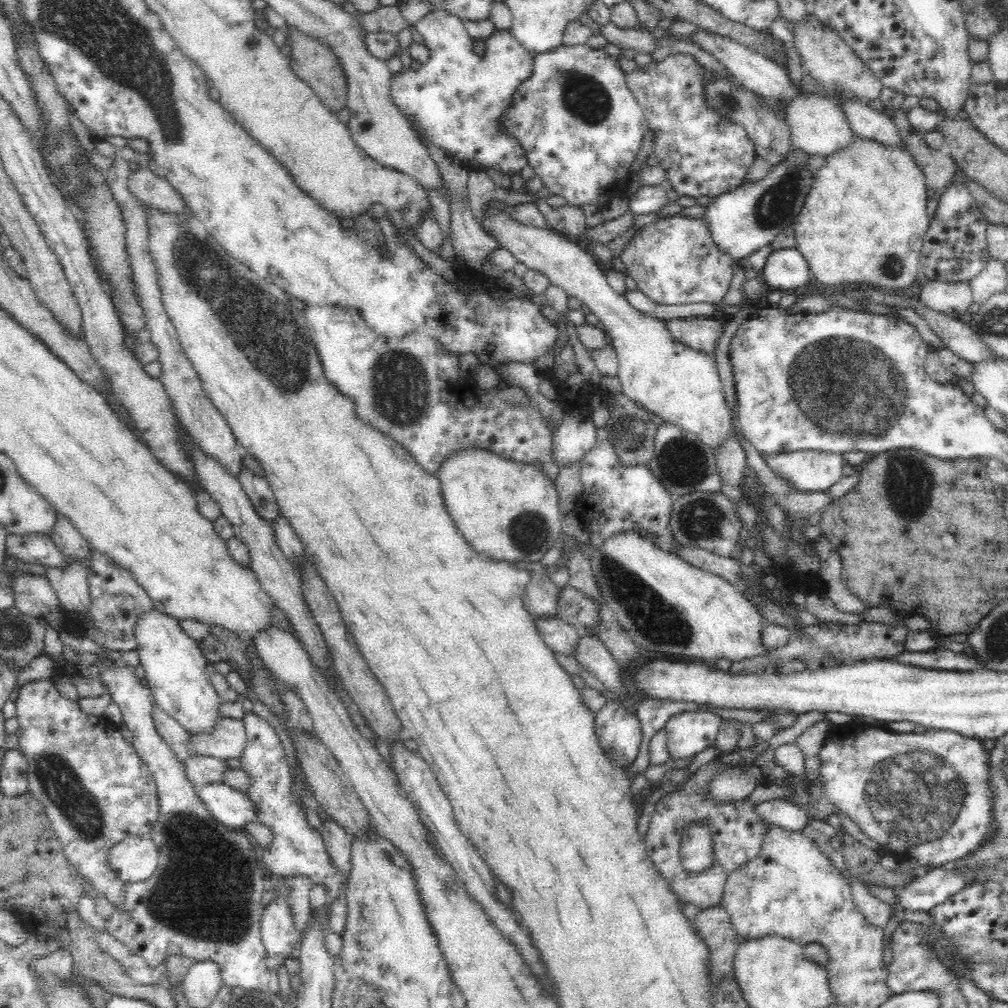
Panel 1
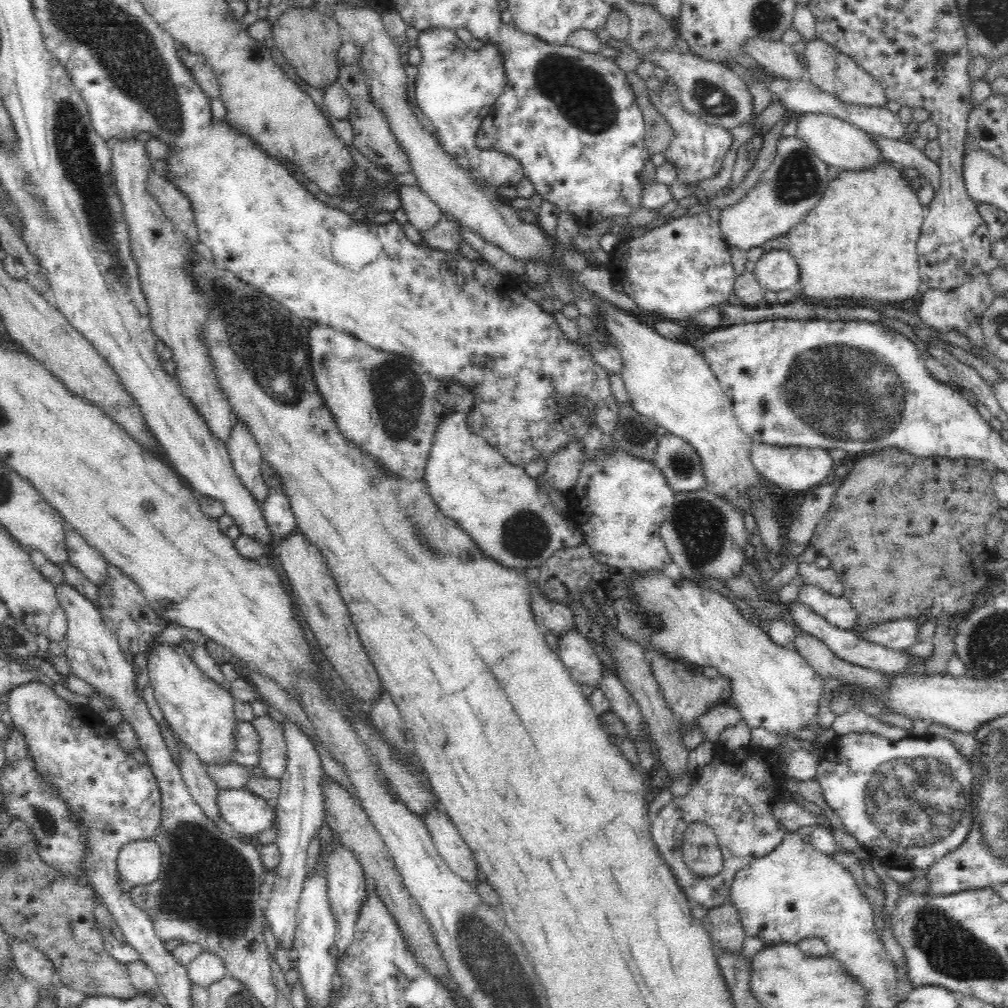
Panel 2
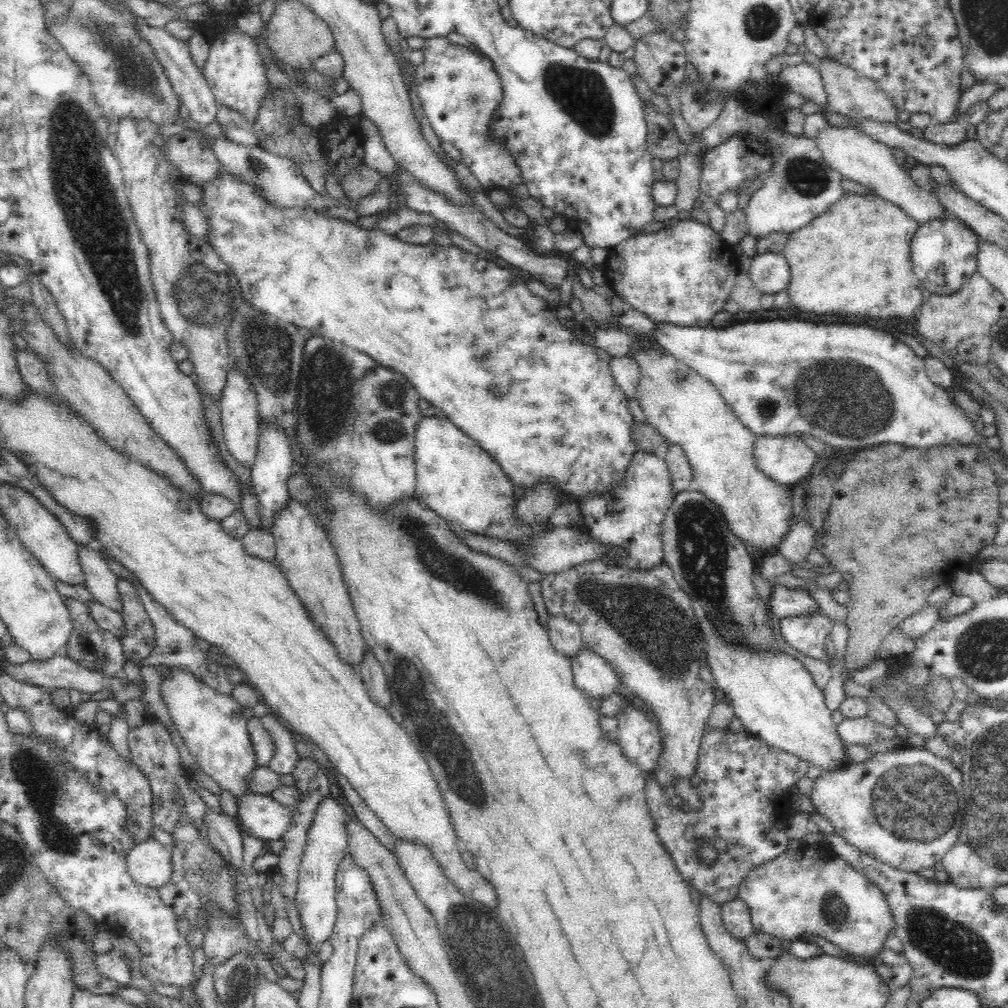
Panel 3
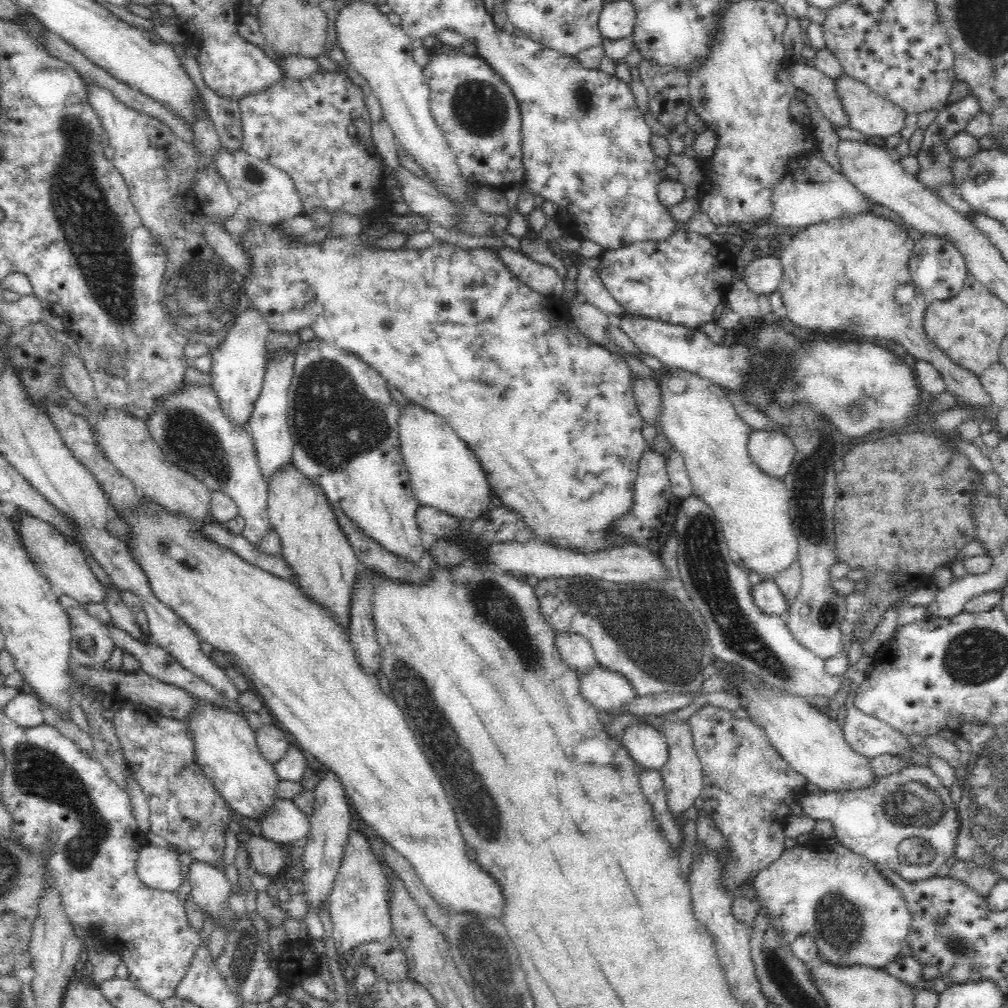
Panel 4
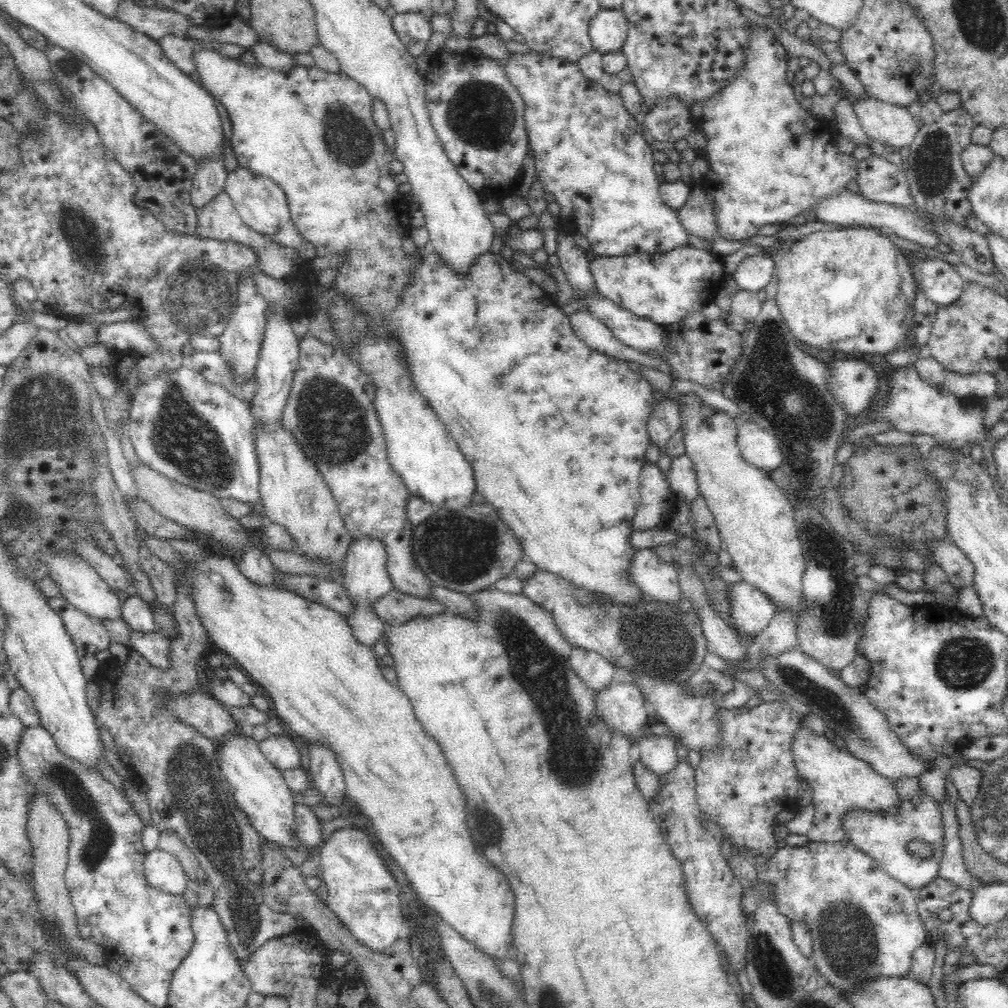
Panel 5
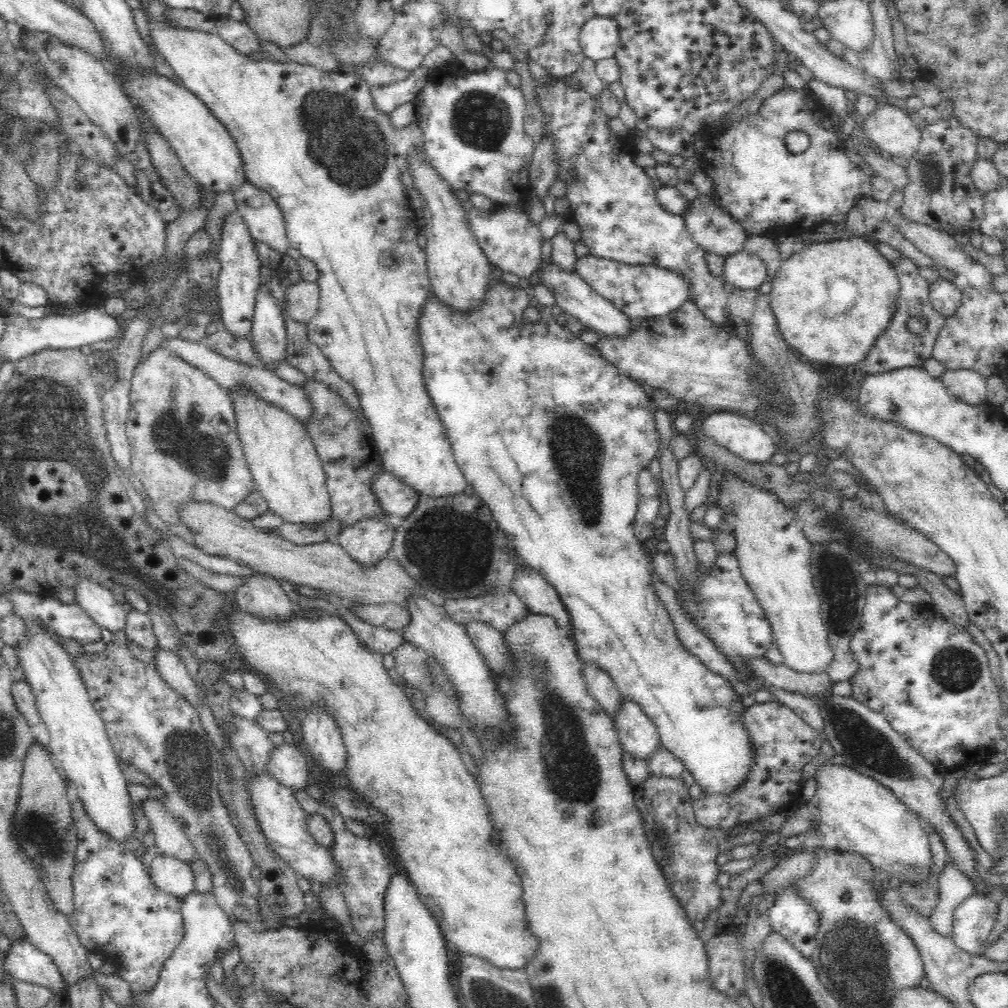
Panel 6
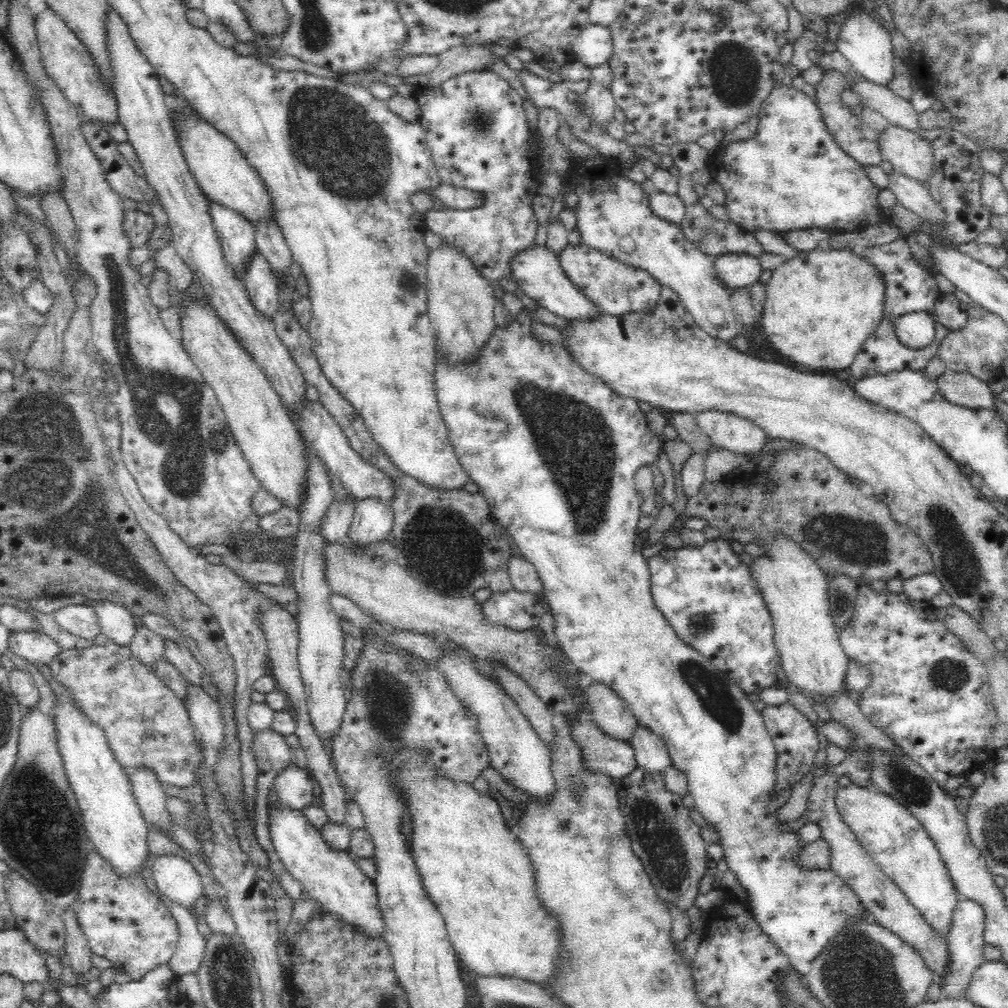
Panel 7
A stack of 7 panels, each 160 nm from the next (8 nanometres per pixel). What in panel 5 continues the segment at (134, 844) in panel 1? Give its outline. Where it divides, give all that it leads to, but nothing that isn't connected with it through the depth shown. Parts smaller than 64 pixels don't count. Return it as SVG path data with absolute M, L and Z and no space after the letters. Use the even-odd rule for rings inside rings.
M160 849L146 853L144 872L150 886L168 894L182 895L190 880L178 858Z

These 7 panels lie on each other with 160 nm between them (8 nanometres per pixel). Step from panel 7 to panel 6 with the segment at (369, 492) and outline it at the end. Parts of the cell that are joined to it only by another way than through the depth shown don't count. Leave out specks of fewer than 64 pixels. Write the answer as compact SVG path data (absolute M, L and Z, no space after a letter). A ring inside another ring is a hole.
M174 337L163 341L162 348L173 352L189 362L192 366L199 368L205 372L212 380L215 380L223 389L234 388L234 386L247 386L251 388L260 399L285 410L292 415L302 426L304 426L309 418L312 416L313 408L310 403L310 396L302 387L291 385L290 383L280 379L278 375L272 373L268 369L262 367L252 366L250 364L242 363L238 360L230 360L220 353L213 351L202 341L185 340L180 337ZM382 468L372 476L370 489L386 515L408 516L418 502L418 492Z

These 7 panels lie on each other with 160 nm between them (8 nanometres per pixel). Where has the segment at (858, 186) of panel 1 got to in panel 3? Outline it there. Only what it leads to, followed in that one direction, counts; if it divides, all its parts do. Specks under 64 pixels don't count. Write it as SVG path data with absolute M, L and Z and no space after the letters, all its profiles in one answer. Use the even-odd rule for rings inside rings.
M871 193L868 196L846 194L840 202L836 202L834 206L830 206L826 212L822 213L818 218L814 218L809 225L792 231L789 234L788 240L786 240L786 244L784 244L782 253L791 269L790 282L788 282L788 286L785 289L788 296L790 296L790 300L792 300L792 304L796 306L798 312L802 312L802 314L816 314L816 316L818 314L820 316L832 316L834 314L834 316L854 316L854 318L860 318L860 320L875 321L894 318L904 322L916 321L918 310L926 296L922 285L919 284L918 279L913 274L910 261L910 241L914 233L918 230L918 227L918 223L902 212L902 209L878 196L872 196Z

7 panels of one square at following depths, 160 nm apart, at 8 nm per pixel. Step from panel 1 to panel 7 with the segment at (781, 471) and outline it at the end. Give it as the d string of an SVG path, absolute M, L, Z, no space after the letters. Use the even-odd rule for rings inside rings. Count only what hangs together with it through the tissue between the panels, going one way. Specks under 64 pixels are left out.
M706 410L694 415L713 444L730 452L758 452L766 442L767 434L760 427L737 414Z

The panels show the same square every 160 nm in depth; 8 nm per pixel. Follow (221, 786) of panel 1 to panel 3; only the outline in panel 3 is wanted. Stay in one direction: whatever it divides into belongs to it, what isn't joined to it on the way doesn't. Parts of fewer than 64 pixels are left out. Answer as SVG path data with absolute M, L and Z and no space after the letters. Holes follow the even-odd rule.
M250 793L237 801L242 833L260 840L280 840L293 825L291 808L270 795Z

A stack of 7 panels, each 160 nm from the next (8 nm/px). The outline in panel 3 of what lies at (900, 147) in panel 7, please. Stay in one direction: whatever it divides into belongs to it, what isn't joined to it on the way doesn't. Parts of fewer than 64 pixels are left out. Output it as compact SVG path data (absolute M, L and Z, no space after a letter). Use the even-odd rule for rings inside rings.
M831 56L829 59L814 62L820 71L828 95L827 112L842 114L842 116L846 116L856 123L866 122L866 119L879 124L896 124L898 122L899 110L892 100L888 98L888 95L883 90L880 90L878 85L870 78L862 77L856 70L851 69L844 63L840 63Z

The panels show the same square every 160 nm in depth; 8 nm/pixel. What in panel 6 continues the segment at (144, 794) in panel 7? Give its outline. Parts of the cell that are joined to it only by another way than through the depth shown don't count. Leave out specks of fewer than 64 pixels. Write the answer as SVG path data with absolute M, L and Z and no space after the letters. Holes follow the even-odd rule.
M154 797L146 798L139 803L139 807L150 821L151 830L155 834L155 846L160 853L190 863L194 858L194 845L163 801Z

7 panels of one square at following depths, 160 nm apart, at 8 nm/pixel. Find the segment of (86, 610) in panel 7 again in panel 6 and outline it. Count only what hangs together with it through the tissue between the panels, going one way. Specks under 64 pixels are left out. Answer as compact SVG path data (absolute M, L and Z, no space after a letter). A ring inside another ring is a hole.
M18 589L10 591L6 596L14 604L14 613L25 622L42 619L52 632L64 638L73 638L79 645L101 640L102 629L92 621L92 618L77 603L62 604L54 596L41 597L39 594Z

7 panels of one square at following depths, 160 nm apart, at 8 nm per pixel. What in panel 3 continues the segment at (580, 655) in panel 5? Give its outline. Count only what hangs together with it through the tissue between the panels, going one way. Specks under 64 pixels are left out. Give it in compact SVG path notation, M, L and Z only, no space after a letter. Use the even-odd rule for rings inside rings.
M550 616L546 628L552 647L568 658L576 656L586 647L580 626L563 616Z

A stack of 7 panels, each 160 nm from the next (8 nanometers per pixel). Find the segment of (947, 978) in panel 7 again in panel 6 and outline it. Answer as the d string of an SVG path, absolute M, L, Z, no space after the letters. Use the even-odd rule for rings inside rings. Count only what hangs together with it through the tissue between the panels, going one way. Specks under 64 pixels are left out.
M972 895L953 910L950 937L966 953L977 957L985 954L988 936L998 916L998 899Z

